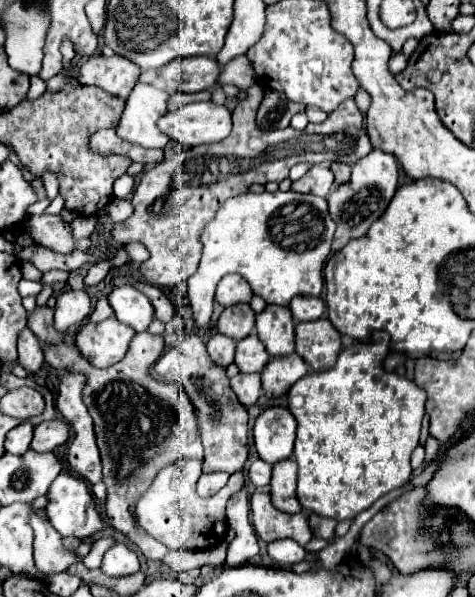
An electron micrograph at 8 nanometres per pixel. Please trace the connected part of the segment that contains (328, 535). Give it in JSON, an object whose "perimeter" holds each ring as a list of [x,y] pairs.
{"perimeter":[[[312,513],[310,517],[310,527],[314,529],[314,533],[326,541],[334,539],[334,531],[336,531],[336,523],[338,521],[326,521],[326,517],[318,517]]]}

